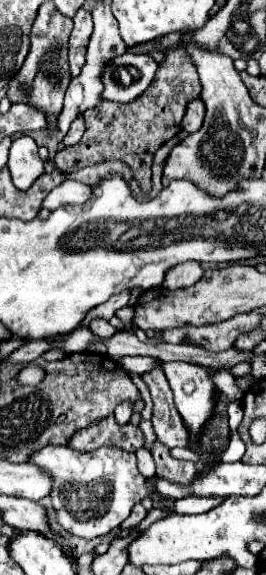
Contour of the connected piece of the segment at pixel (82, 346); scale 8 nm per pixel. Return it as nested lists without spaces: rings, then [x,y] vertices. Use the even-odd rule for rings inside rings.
[[[79,327],[77,331],[73,331],[69,335],[57,337],[57,347],[61,351],[65,351],[67,355],[69,353],[81,353],[81,351],[87,349],[87,345],[89,345],[91,339],[93,339],[93,333],[87,327]]]

